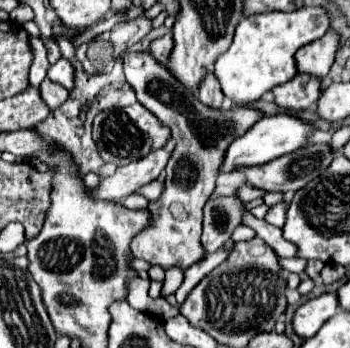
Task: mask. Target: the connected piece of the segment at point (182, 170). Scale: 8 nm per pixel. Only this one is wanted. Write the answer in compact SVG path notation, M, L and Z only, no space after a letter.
M124 53L122 59L126 81L136 91L138 101L148 107L166 127L170 127L174 139L174 153L166 165L164 191L156 201L148 203L150 223L132 239L130 249L136 259L144 259L150 265L162 267L164 271L170 267L186 271L206 255L200 243L202 207L214 191L214 179L220 173L226 149L264 115L248 105L236 105L222 111L200 103L200 99L196 99L196 95L150 53Z

